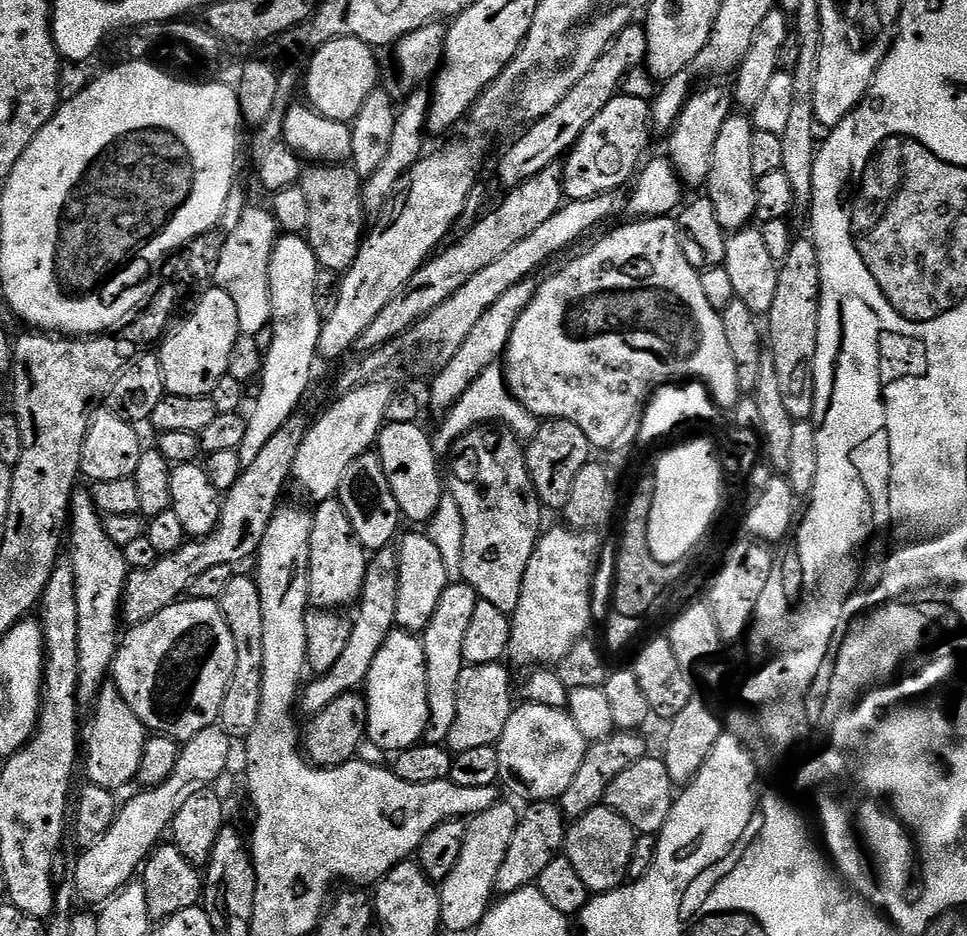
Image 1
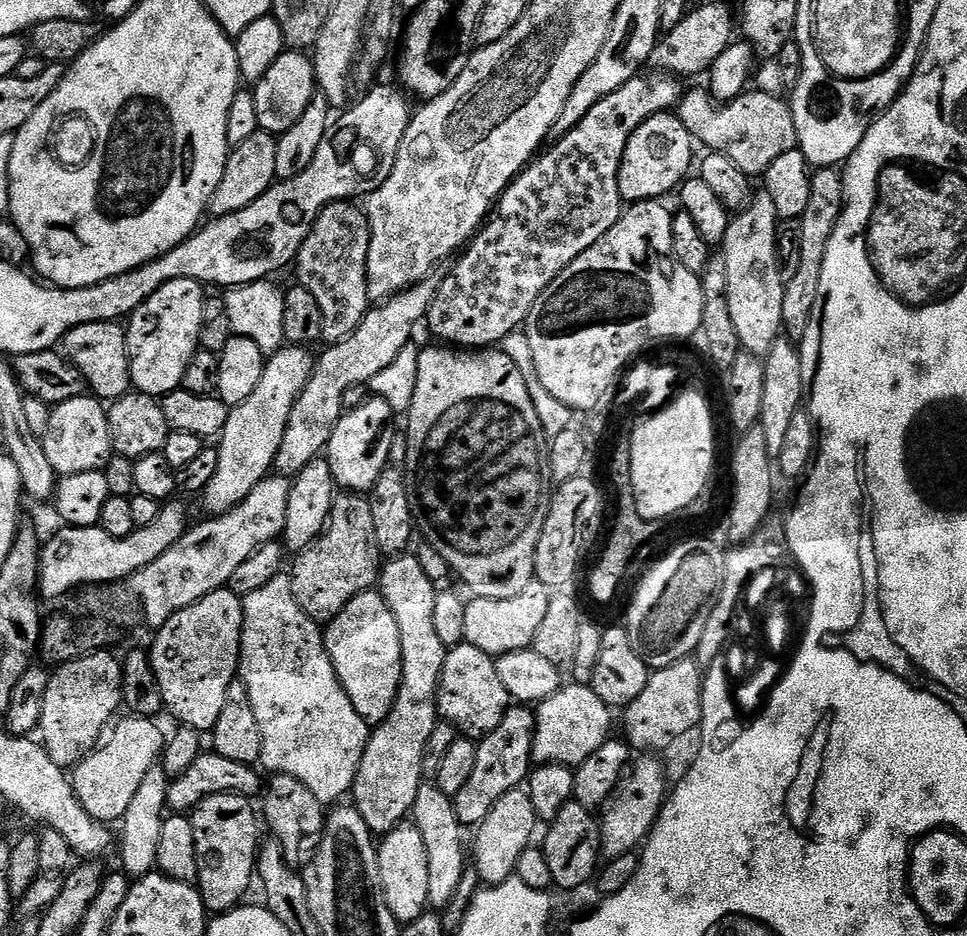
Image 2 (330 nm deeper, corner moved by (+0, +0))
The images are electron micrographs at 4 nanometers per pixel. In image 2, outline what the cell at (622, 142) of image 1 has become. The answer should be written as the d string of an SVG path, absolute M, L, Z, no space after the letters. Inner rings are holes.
M663 112L654 114L654 118L646 118L646 122L642 122L642 126L638 126L634 134L630 134L626 142L626 154L622 154L622 166L618 170L618 190L621 201L660 200L667 192L675 193L680 185L689 179L691 172L688 171L691 168L693 171L692 144L694 145L694 138L686 130L686 126L682 126L679 115Z

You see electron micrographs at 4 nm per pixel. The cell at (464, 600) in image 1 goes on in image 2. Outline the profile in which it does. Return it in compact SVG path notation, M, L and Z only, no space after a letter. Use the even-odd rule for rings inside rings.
M419 555L391 557L380 569L378 591L386 606L390 606L394 622L398 622L398 638L402 638L402 682L390 714L371 729L350 799L368 829L382 838L411 813L414 798L418 798L418 790L425 779L422 758L426 754L426 742L430 742L430 733L438 723L436 695L449 649L438 639L434 627L434 598L438 588L426 578Z

